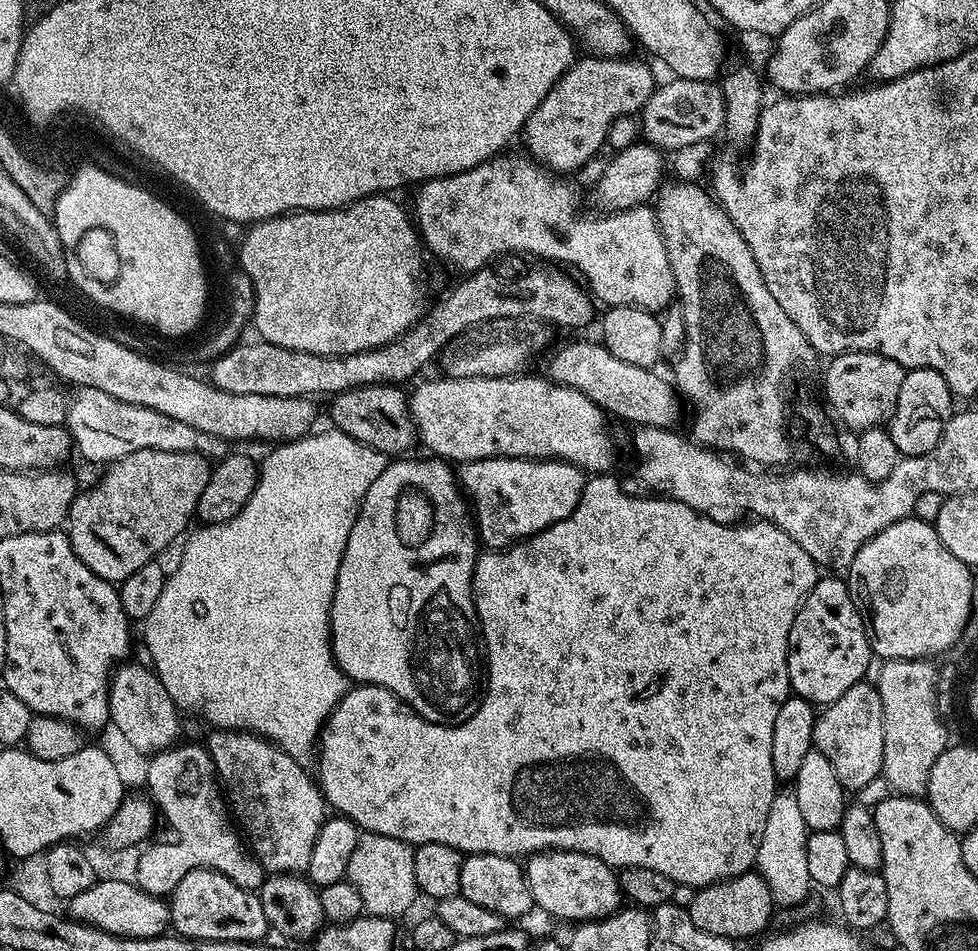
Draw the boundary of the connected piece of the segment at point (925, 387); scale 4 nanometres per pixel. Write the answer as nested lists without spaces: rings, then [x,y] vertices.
[[[909,368],[905,371],[902,378],[902,390],[898,390],[898,406],[890,421],[894,446],[898,446],[901,457],[926,454],[926,450],[934,450],[934,446],[938,446],[938,442],[944,437],[946,422],[952,417],[954,411],[952,403],[954,403],[952,391],[946,386],[946,378],[942,378],[942,374],[938,374],[938,370]]]

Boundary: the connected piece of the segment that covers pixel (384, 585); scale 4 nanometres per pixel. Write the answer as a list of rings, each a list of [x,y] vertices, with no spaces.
[[[396,458],[389,463],[378,478],[366,490],[366,498],[358,510],[358,518],[354,522],[354,530],[350,530],[350,538],[346,538],[346,550],[342,554],[342,562],[338,566],[338,582],[334,586],[334,598],[332,599],[332,613],[330,614],[330,626],[332,627],[332,653],[336,659],[336,665],[343,670],[349,681],[357,685],[377,684],[380,688],[389,688],[391,692],[400,688],[404,692],[404,699],[408,696],[408,664],[404,664],[404,644],[408,644],[408,632],[412,632],[412,616],[416,616],[416,608],[420,608],[420,600],[428,596],[428,592],[436,592],[440,584],[452,592],[452,600],[460,604],[460,608],[468,608],[472,600],[472,575],[478,555],[478,533],[474,523],[473,513],[470,511],[469,501],[466,499],[459,483],[457,473],[451,463],[439,458],[427,458],[428,460],[408,460],[412,458]]]

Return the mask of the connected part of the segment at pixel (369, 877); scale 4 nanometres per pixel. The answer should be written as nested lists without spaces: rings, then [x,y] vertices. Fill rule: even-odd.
[[[365,831],[359,835],[345,877],[358,890],[369,915],[396,920],[413,906],[420,894],[414,875],[414,852],[413,845],[389,835]]]

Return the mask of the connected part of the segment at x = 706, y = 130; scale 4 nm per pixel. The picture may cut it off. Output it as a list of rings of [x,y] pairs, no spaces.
[[[672,78],[669,81],[669,84],[661,83],[655,88],[639,113],[638,119],[643,139],[668,154],[675,154],[678,150],[682,150],[682,146],[694,146],[694,142],[715,141],[715,136],[719,137],[723,133],[726,114],[724,91],[720,89],[719,83],[710,80],[681,80],[679,78]]]

